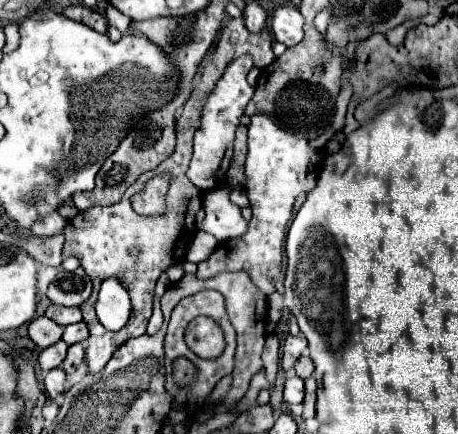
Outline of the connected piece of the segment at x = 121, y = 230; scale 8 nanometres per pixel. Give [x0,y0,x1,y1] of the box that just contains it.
[63,19,275,373]

